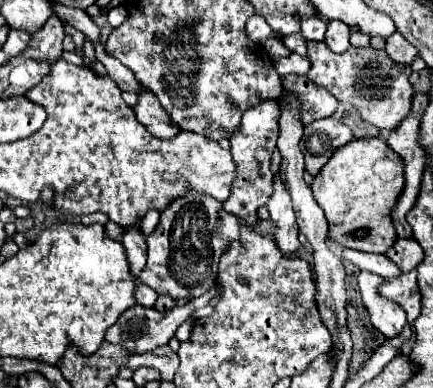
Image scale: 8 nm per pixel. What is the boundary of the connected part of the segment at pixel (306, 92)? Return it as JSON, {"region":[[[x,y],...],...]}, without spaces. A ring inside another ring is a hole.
{"region":[[[288,74],[282,76],[282,90],[290,90],[290,94],[298,94],[298,102],[302,102],[302,124],[308,126],[314,120],[332,116],[338,108],[338,100],[328,94],[324,88],[310,82],[306,76]]]}

